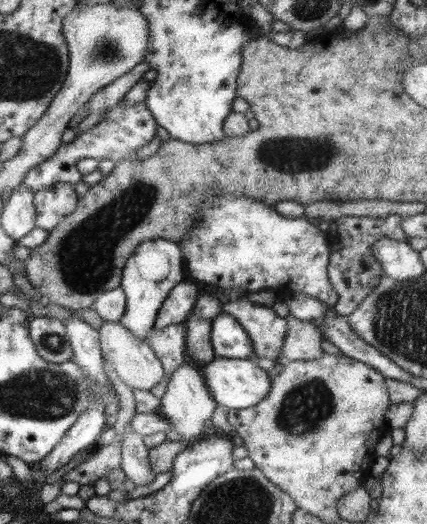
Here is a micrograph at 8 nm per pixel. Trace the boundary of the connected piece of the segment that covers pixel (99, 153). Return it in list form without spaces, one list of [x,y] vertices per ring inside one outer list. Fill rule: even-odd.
[[[144,101],[139,104],[117,105],[109,109],[99,124],[77,136],[73,142],[62,144],[53,156],[28,170],[21,186],[27,186],[35,194],[39,190],[51,188],[57,182],[76,184],[82,181],[82,174],[76,168],[77,162],[82,158],[109,159],[116,162],[133,159],[135,153],[156,135],[157,124],[147,107]]]

